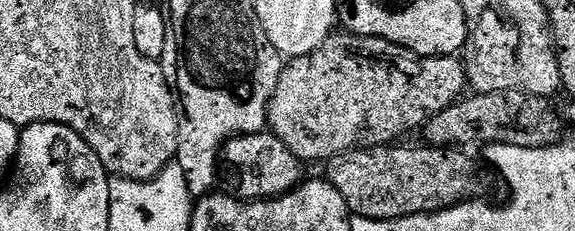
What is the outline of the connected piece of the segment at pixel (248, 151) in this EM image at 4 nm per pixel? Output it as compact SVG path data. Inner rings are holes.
M263 130L257 135L234 135L225 142L219 160L219 179L223 187L225 183L224 190L236 199L274 199L297 188L303 179L301 167L302 160L277 135Z

